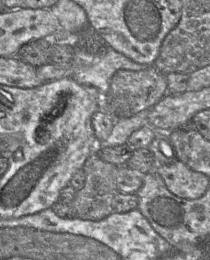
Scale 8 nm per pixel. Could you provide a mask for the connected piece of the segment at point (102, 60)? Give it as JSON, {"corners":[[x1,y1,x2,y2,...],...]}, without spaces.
{"corners":[[111,47,99,54,78,51,74,48,75,73,72,78,81,85,98,89,102,97,109,89,111,79,118,70,140,71,148,67,139,64]]}

